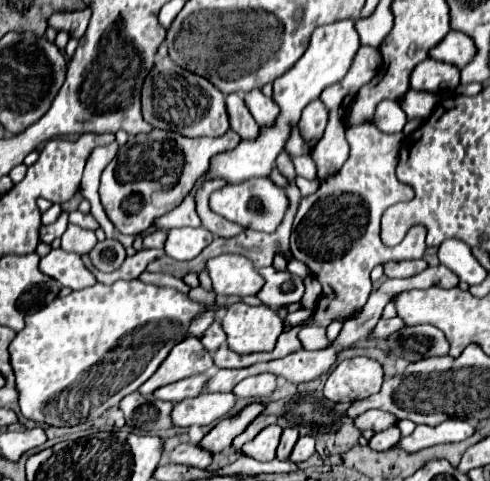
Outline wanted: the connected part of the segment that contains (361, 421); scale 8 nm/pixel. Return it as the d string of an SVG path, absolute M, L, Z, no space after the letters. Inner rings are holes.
M370 409L366 413L362 413L360 417L356 417L354 425L360 427L360 431L366 431L366 429L372 429L374 433L376 431L386 431L390 427L394 427L398 423L398 419L388 413L388 411L380 411L380 409Z

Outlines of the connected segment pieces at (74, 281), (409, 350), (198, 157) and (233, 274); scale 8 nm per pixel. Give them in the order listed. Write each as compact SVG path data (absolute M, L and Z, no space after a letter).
M52 249L46 257L40 259L40 271L56 279L60 285L70 289L86 289L98 283L90 269L86 269L84 261L76 253L68 253L64 249Z
M432 325L402 327L386 339L388 353L404 361L418 361L430 355L446 355L448 343L442 331Z
M154 129L146 135L130 137L100 177L100 201L110 221L126 235L138 235L152 221L174 209L194 187L194 181L208 169L210 157L238 145L240 137L230 129L220 137L184 137L174 131Z
M218 255L206 263L214 291L218 295L256 295L264 283L246 257Z

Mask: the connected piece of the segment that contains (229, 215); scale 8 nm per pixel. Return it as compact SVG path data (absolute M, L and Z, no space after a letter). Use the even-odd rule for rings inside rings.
M258 177L258 179L250 179L246 183L238 183L238 185L224 185L222 189L218 189L210 195L210 209L214 213L218 213L224 219L230 219L234 223L240 223L248 229L266 231L266 233L274 233L278 229L288 207L290 207L290 201L286 197L286 191L278 185L274 185L270 181L270 177Z

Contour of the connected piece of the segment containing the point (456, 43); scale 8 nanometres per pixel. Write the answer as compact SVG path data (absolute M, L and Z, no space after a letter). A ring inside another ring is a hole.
M450 31L442 43L430 49L430 57L462 69L474 57L474 41L458 31Z

